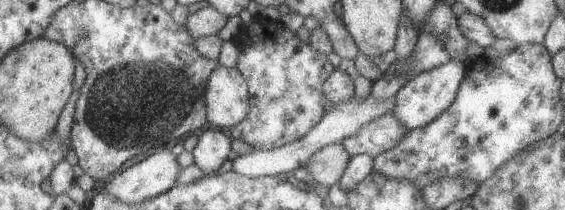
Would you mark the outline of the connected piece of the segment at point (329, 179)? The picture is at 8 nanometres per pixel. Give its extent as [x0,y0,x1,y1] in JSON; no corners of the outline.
[304,143,348,187]

